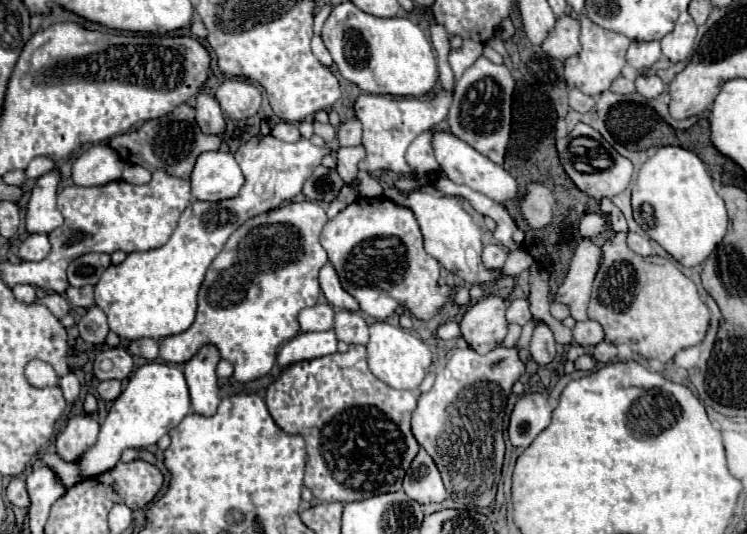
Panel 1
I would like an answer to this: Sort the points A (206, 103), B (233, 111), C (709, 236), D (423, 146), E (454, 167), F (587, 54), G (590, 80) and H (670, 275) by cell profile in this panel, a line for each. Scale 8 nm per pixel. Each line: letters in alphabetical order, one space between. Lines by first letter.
A
B
C
D
E
F G
H

